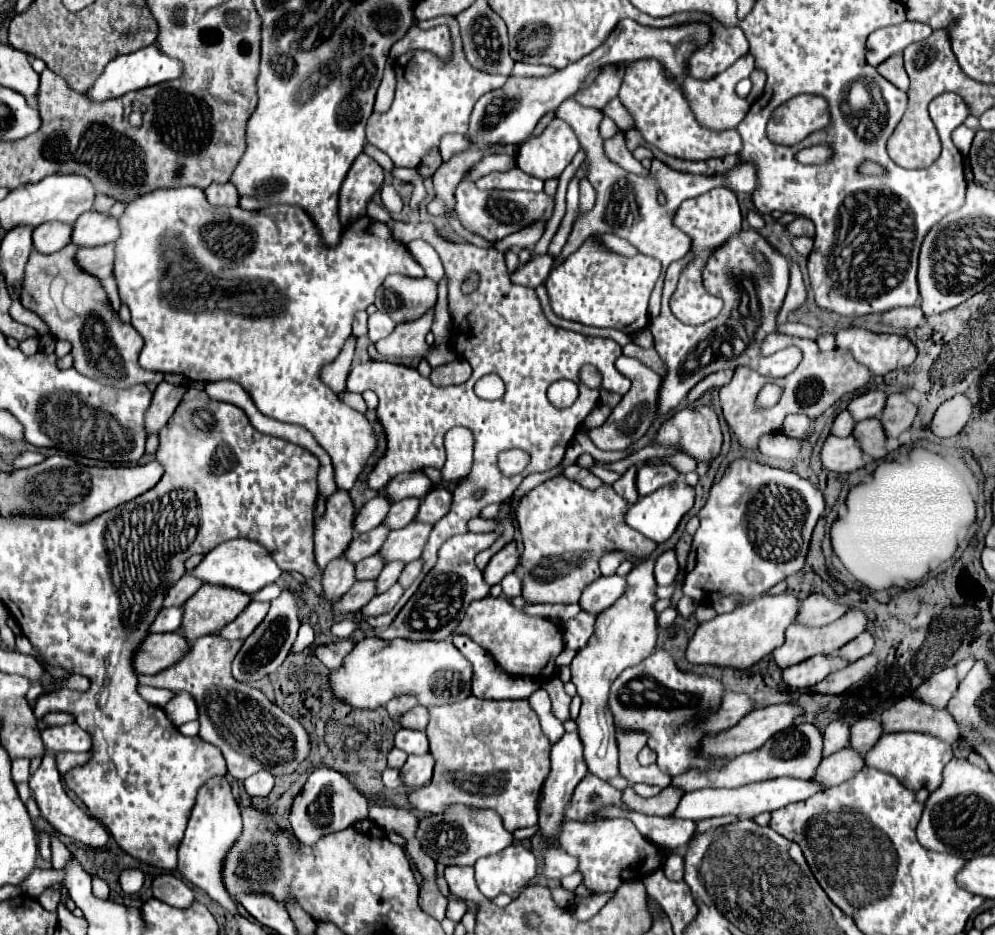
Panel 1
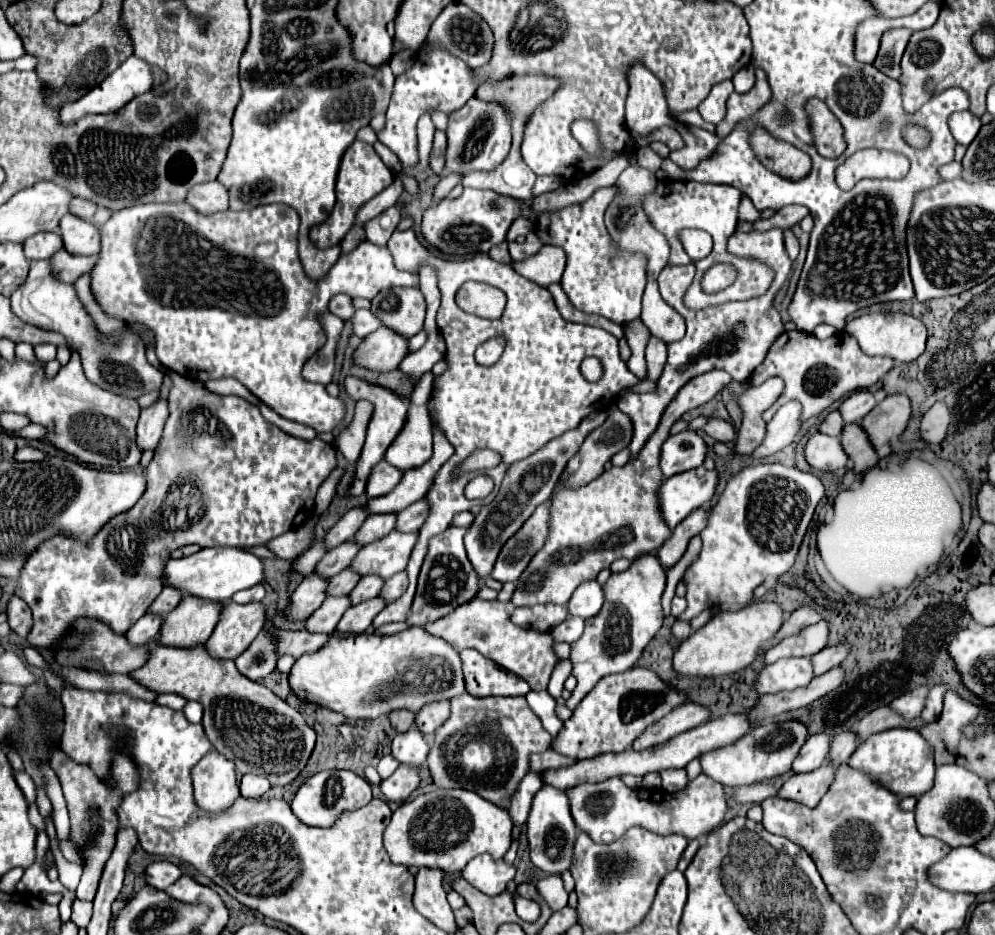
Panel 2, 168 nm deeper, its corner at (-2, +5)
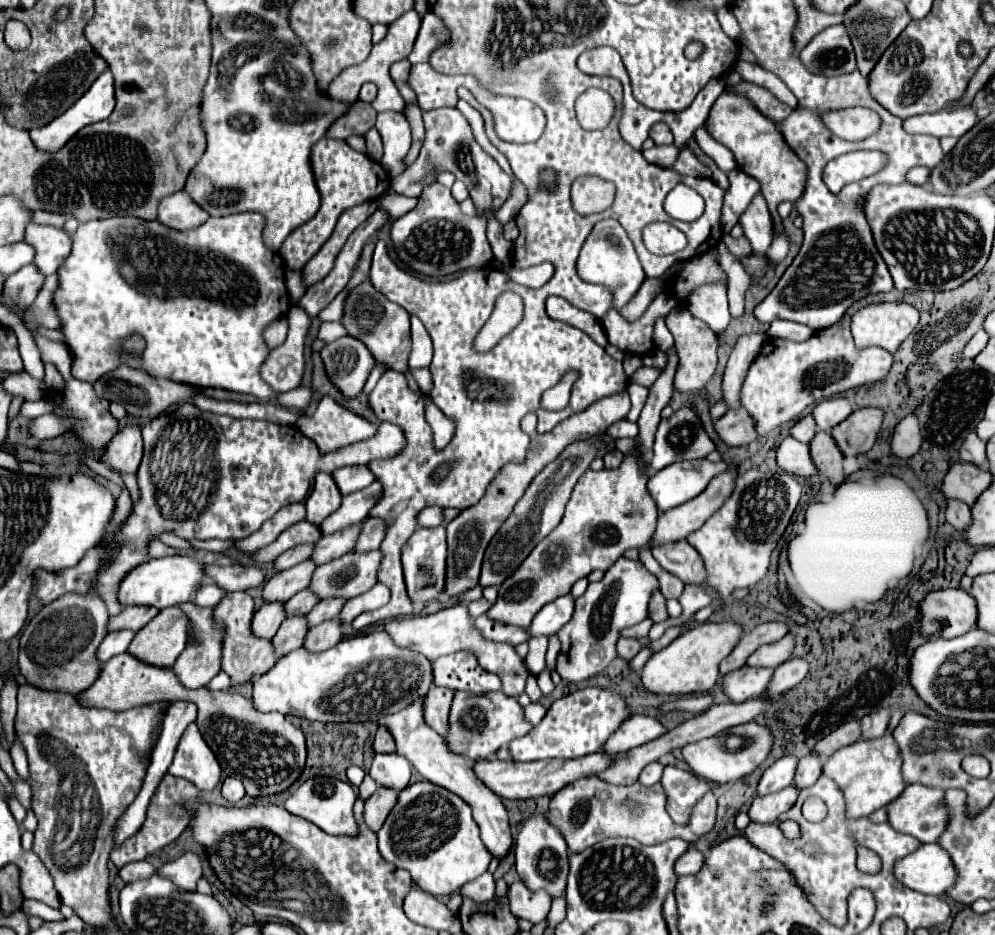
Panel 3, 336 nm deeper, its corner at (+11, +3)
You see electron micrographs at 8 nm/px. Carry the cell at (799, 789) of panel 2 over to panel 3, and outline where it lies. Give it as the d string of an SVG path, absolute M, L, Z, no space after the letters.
M789 786L777 794L769 794L765 798L755 798L747 814L749 814L751 822L757 822L757 824L769 824L771 822L773 824L779 820L779 814L787 812L793 806L797 796L799 796L799 790Z

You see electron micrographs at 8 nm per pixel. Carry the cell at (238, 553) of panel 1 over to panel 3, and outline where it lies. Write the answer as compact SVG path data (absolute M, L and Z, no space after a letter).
M175 554L171 558L149 558L129 570L119 582L117 600L123 606L155 606L157 610L189 602L195 588L203 582L203 566L187 554Z

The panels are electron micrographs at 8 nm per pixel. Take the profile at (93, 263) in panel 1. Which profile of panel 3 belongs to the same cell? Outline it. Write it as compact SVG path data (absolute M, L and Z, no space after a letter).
M29 264L21 268L17 274L5 278L1 300L5 304L15 304L17 310L23 310L35 300L41 284L43 284L41 272L33 264Z

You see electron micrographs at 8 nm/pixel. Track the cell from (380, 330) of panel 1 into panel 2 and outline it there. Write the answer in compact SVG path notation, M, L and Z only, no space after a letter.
M356 310L352 324L354 324L354 334L360 338L366 338L368 334L372 334L382 326L382 320L370 310Z

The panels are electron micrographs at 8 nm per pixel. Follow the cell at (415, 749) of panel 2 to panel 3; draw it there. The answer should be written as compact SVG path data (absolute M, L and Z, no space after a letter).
M377 754L373 760L373 766L369 770L369 776L377 782L377 786L391 788L401 792L407 788L411 778L411 766L401 758L399 754Z

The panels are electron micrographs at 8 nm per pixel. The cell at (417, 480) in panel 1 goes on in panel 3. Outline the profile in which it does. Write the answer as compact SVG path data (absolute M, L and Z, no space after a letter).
M343 466L331 472L341 494L349 494L353 490L361 490L369 486L375 478L367 466Z

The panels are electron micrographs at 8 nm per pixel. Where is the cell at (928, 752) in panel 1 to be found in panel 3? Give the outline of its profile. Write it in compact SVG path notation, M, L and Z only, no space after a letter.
M883 736L873 742L859 740L851 746L837 750L833 756L825 760L823 776L831 778L841 788L845 796L847 820L869 816L877 808L883 808L889 802L893 802L893 798L897 798L905 788L905 782L901 778L901 758L899 758L897 742L893 740L893 736Z

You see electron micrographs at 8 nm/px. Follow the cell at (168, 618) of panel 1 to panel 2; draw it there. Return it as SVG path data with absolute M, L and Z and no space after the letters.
M144 614L132 628L130 632L126 632L126 638L134 644L146 644L148 640L152 640L154 636L160 634L160 628L162 628L162 622L164 622L164 616L158 616L158 614Z

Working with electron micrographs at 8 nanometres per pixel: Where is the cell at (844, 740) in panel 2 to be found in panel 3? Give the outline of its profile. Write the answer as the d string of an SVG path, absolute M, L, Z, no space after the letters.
M807 754L805 758L801 758L797 764L797 770L795 770L793 786L797 790L813 786L817 782L817 778L821 776L821 766L823 766L823 758L819 758L817 754Z

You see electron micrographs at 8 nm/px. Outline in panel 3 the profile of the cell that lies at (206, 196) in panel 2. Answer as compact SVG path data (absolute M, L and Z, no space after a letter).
M185 192L171 194L169 198L161 200L159 204L159 216L157 220L173 230L191 230L201 226L209 214L205 214L195 202L189 202L189 196Z

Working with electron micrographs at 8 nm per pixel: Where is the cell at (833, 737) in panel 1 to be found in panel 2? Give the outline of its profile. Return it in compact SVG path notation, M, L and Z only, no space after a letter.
M818 732L812 734L806 744L802 746L802 752L798 754L798 760L794 762L794 774L798 772L810 772L814 768L818 768L830 752L830 744L832 744L832 736L826 732Z

